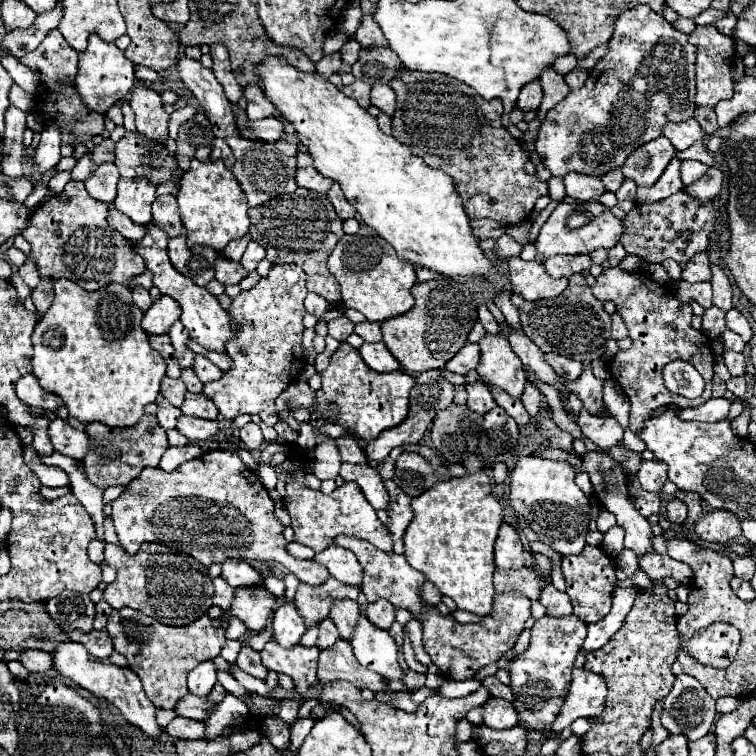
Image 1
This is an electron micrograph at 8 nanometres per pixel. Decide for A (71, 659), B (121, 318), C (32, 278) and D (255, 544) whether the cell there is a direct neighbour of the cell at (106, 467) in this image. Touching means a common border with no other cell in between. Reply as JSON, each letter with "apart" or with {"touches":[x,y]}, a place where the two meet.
{"A":"apart","B":{"touches":[115,427]},"C":"apart","D":{"touches":[139,473]}}

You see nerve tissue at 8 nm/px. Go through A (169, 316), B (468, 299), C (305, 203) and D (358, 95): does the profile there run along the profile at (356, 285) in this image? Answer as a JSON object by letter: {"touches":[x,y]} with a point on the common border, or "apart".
{"A":"apart","B":{"touches":[408,310]},"C":{"touches":[331,272]},"D":"apart"}

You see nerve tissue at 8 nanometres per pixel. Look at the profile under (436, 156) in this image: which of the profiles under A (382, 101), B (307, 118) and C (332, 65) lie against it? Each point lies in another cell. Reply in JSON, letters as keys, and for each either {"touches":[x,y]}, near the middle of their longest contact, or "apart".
{"A":{"touches":[395,98]},"B":{"touches":[438,169]},"C":"apart"}

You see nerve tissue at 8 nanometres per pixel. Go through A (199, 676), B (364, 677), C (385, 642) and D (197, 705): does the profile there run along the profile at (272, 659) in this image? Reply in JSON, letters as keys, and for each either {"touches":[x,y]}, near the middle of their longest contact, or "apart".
{"A":"apart","B":{"touches":[317,667]},"C":"apart","D":"apart"}

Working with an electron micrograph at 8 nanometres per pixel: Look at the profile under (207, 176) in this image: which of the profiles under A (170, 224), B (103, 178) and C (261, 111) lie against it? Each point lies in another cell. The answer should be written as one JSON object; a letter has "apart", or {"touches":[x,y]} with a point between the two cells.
{"A":{"touches":[179,215]},"B":"apart","C":"apart"}

